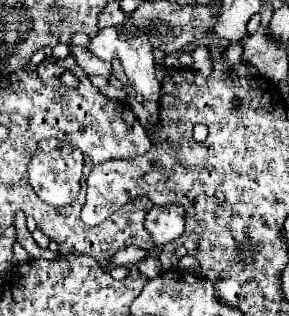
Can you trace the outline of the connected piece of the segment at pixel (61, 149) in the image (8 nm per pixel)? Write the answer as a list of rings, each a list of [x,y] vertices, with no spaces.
[[[45,139],[37,145],[31,161],[29,161],[29,185],[37,193],[37,197],[53,207],[69,205],[81,187],[81,169],[83,169],[83,153],[79,147],[69,145],[59,139]]]

